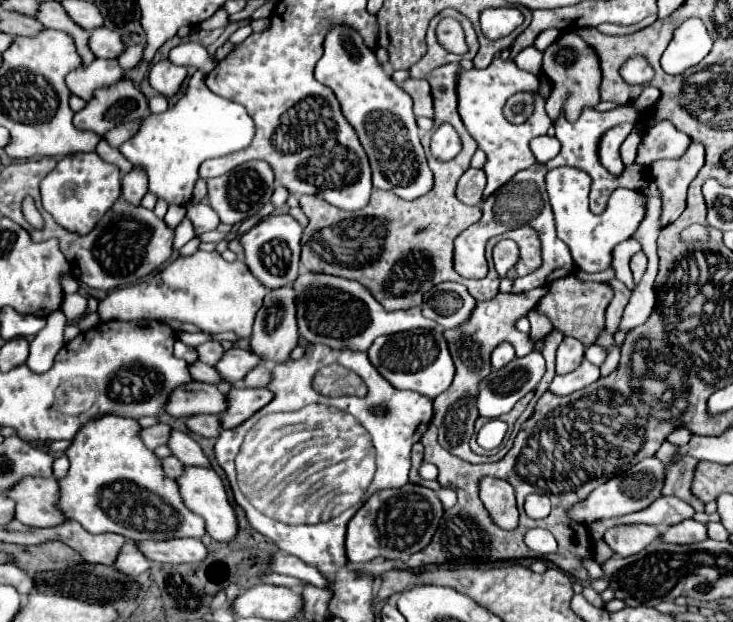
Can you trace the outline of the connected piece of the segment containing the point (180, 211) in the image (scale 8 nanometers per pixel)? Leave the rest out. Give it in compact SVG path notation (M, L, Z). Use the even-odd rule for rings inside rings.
M168 206L168 212L166 212L164 220L170 224L170 228L176 228L184 216L186 216L184 206Z

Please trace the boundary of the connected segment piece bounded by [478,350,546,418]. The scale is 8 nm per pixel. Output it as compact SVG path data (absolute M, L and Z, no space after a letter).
M536 350L530 352L524 358L514 358L510 364L506 364L500 370L492 370L492 374L486 380L480 382L480 394L478 394L478 412L480 412L480 416L498 418L502 414L508 414L520 398L524 398L528 392L532 392L538 386L544 372L546 372L544 356Z

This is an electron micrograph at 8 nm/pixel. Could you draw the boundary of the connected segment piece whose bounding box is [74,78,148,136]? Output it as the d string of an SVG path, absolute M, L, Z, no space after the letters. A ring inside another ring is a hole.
M126 78L116 86L96 90L94 98L84 106L84 110L74 114L74 126L78 130L90 130L98 136L104 136L108 130L142 118L148 110L146 96L140 88Z

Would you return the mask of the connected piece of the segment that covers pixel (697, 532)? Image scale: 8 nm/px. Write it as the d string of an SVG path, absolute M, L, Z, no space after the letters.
M684 520L676 526L670 526L662 534L662 538L664 542L672 542L672 544L694 544L694 542L702 542L708 538L708 528L702 522Z

